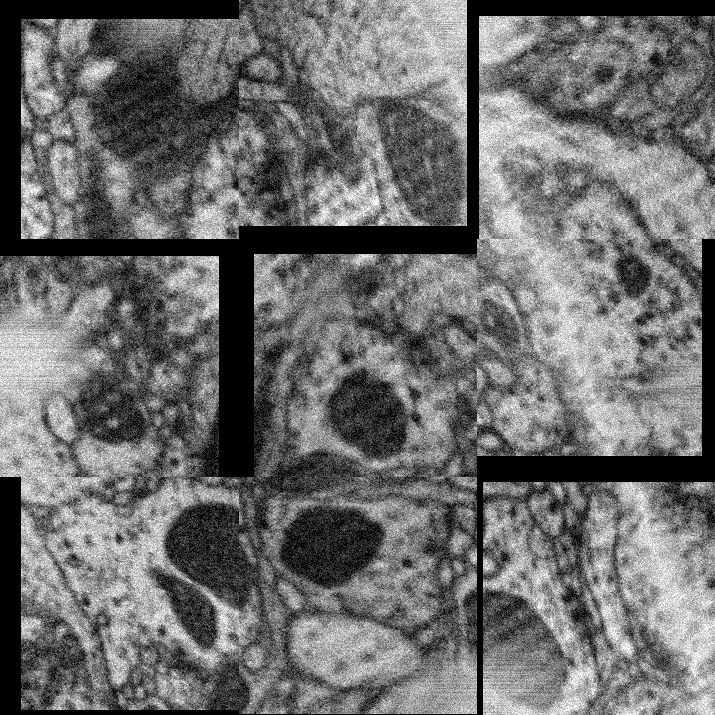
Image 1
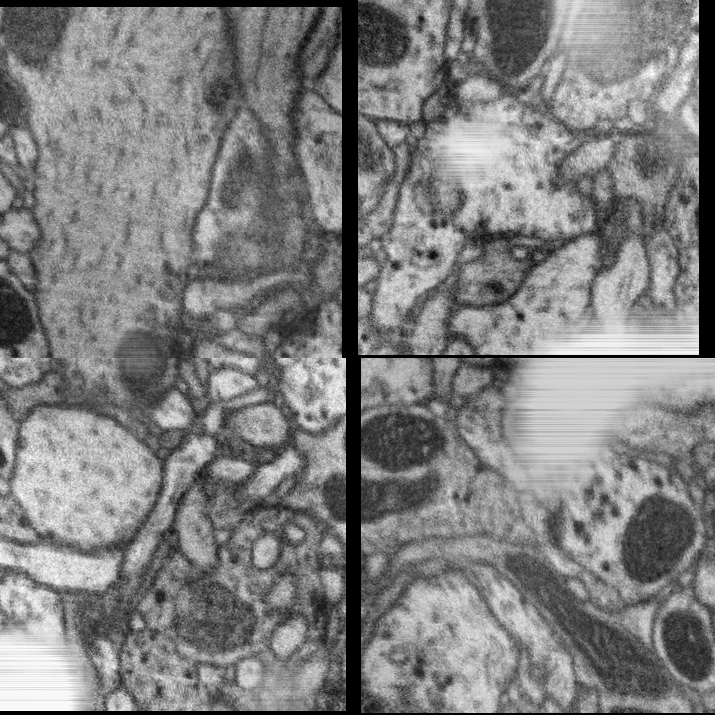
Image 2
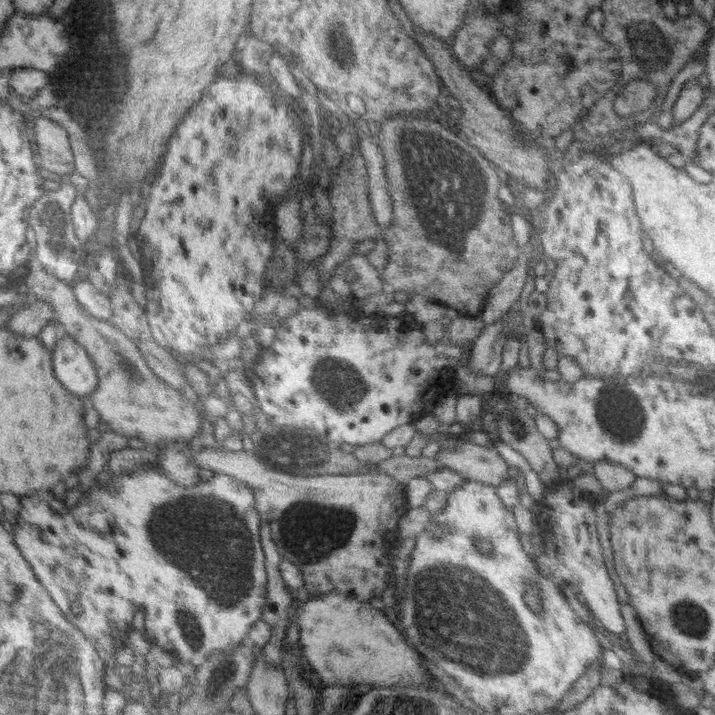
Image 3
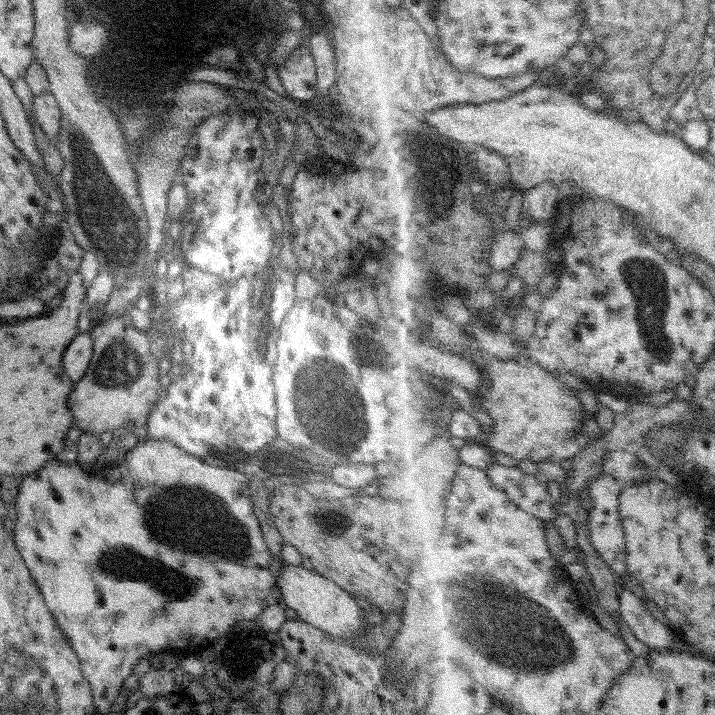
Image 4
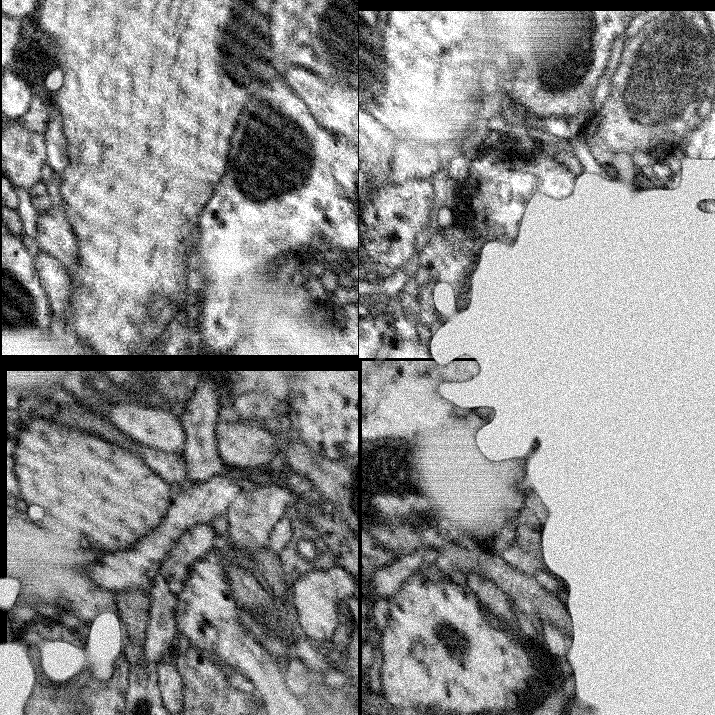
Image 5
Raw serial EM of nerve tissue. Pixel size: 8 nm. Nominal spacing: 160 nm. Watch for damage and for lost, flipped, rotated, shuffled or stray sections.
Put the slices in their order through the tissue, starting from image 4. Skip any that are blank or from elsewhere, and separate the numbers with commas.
4, 1, 3, 5, 2

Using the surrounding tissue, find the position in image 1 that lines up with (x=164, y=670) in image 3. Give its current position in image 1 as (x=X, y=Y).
(x=177, y=679)

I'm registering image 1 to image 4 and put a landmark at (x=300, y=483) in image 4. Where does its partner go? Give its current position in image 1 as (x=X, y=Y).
(x=301, y=496)

